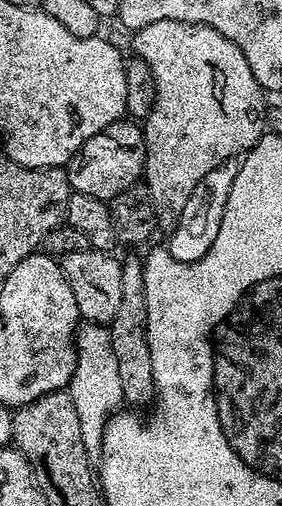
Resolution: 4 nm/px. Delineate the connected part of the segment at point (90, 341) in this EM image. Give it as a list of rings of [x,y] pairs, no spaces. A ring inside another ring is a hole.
[[[84,322],[77,327],[76,369],[66,390],[74,398],[74,410],[78,410],[78,423],[82,426],[82,442],[89,457],[99,457],[104,427],[124,400],[122,378],[118,378],[118,358],[114,356],[112,339],[105,325]]]

